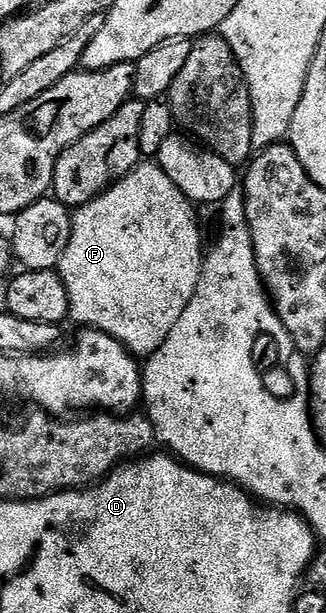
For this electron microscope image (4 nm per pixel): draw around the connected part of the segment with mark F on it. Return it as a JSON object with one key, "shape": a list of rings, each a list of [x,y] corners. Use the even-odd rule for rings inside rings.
{"shape":[[[158,163],[137,165],[134,171],[126,174],[121,181],[115,181],[105,193],[98,195],[89,205],[79,206],[72,215],[70,243],[66,243],[66,251],[58,266],[59,275],[66,283],[66,295],[70,295],[71,320],[73,322],[76,320],[77,326],[100,329],[106,335],[118,339],[137,358],[147,359],[154,351],[158,351],[158,347],[162,347],[162,343],[166,343],[166,335],[170,335],[170,331],[174,327],[174,323],[178,323],[182,311],[186,311],[186,303],[190,303],[190,299],[194,299],[194,287],[198,287],[198,279],[202,275],[206,256],[206,241],[204,245],[204,237],[200,234],[200,225],[196,222],[195,211],[197,212],[193,202],[189,201],[186,195],[182,195],[182,191],[178,191],[178,187],[174,187],[174,183],[170,183],[170,175],[166,175],[166,171],[162,171],[162,167]]]}

